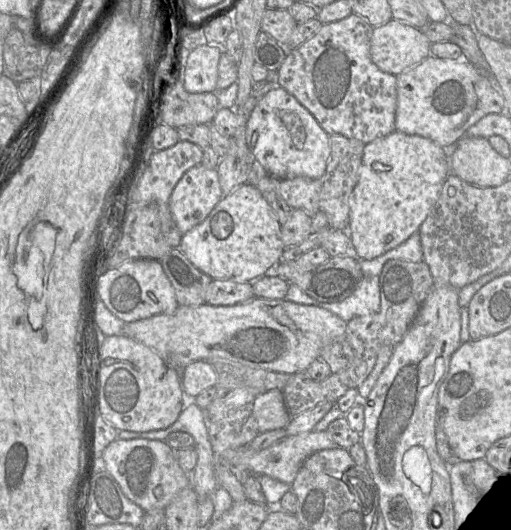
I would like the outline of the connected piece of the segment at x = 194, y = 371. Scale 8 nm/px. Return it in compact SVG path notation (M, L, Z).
M194 361L185 367L180 381L186 398L194 400L202 391L215 386L218 376L208 361Z

